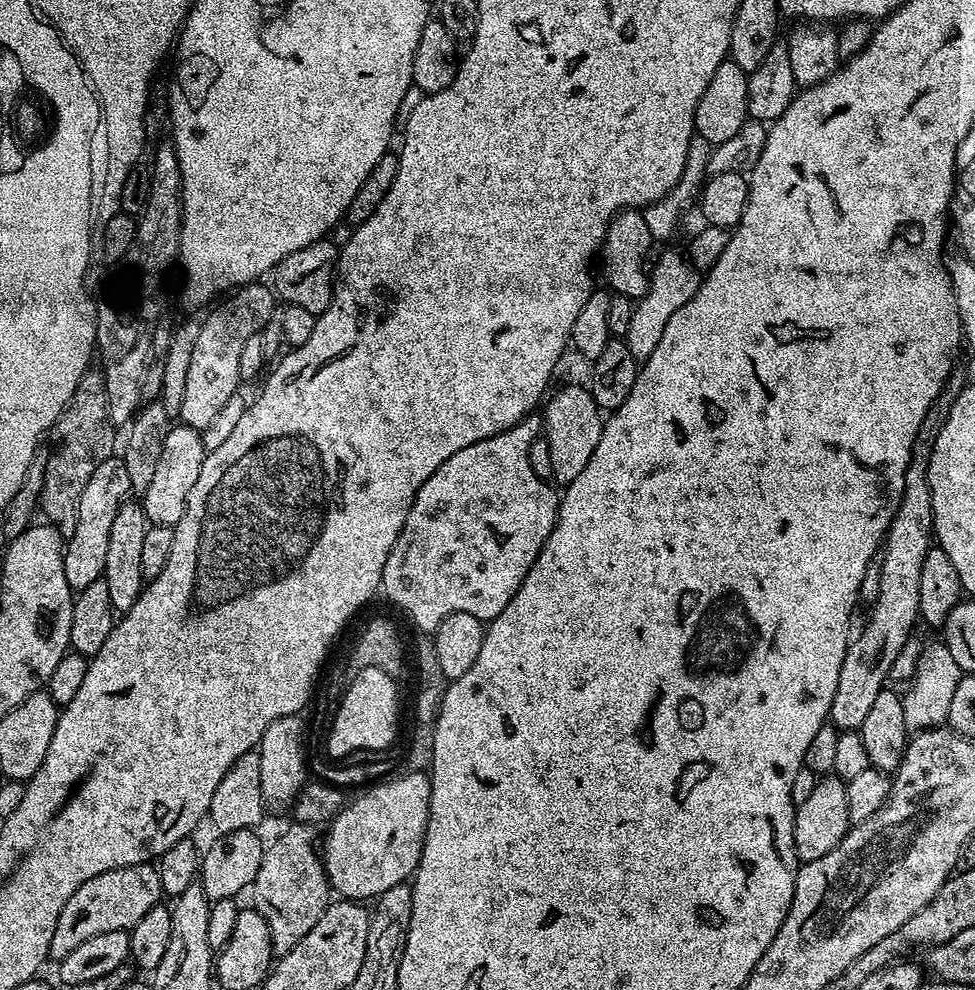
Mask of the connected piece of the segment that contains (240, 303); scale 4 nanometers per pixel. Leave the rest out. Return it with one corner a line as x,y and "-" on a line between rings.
237,287
231,295
215,305
217,308
208,317
203,317
198,330
198,342
194,342
194,354
190,357
186,395
182,397
179,415
179,419
190,428
207,430
223,414
236,387
242,384
238,374
242,349
251,336
263,333
264,324
274,311
273,305
248,304
248,291
247,287

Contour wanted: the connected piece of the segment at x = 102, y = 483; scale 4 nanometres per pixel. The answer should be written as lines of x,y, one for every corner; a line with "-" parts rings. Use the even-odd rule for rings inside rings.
116,454
106,458
106,462
102,462
102,466
94,470
94,474
86,477
83,484
84,489
78,492
76,502
74,534
64,545
66,582
73,590
90,586
90,582
103,577
114,514
118,514
118,506
122,506
133,491
129,471
126,470
126,462

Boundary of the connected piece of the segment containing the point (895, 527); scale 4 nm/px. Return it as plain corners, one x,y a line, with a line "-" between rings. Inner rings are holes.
912,446
912,457
904,479
904,493
898,510
888,527
882,550
882,578
878,598
870,606
872,612
864,624
864,633
853,639
846,650
842,670
838,670
838,690
830,702
828,720
839,731
857,731
866,722
880,691
889,683
888,675
900,656
900,651
912,636
912,627
920,620
918,585
922,579
922,562
926,562
928,549
933,547
932,495
928,481
928,459
932,446

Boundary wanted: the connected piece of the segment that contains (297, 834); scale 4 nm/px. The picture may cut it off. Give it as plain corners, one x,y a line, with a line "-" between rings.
293,823
291,827
265,847
262,866
258,866
258,874
250,885
251,907
266,918
272,951
277,957
294,950
294,946
314,930
314,922
322,918
330,903
328,872
318,851
317,829
311,824

